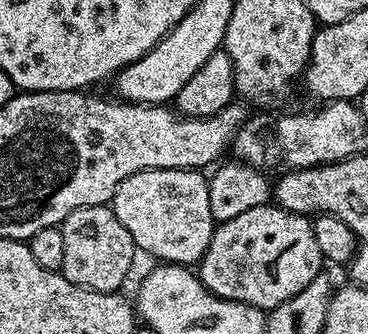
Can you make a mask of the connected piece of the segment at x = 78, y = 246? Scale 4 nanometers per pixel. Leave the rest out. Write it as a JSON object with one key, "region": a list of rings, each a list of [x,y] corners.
{"region":[[[99,204],[79,208],[71,212],[59,227],[64,240],[64,261],[59,272],[74,282],[74,286],[95,292],[120,292],[132,263],[138,257],[138,249],[130,238],[130,230],[118,222],[111,207]]]}

